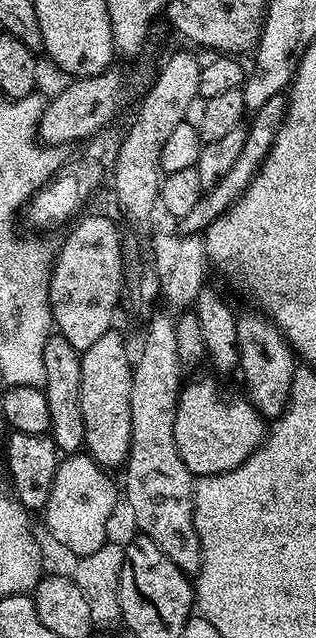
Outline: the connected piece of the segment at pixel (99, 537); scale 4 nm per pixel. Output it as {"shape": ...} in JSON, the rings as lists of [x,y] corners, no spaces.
{"shape":[[[85,453],[66,456],[54,476],[43,516],[52,537],[76,558],[95,553],[108,540],[109,519],[119,500],[119,489],[106,476],[106,470]]]}

